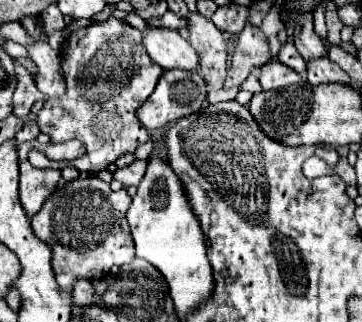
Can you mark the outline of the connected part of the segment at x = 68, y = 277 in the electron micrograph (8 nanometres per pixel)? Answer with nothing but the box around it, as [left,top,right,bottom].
[30,176,134,292]

